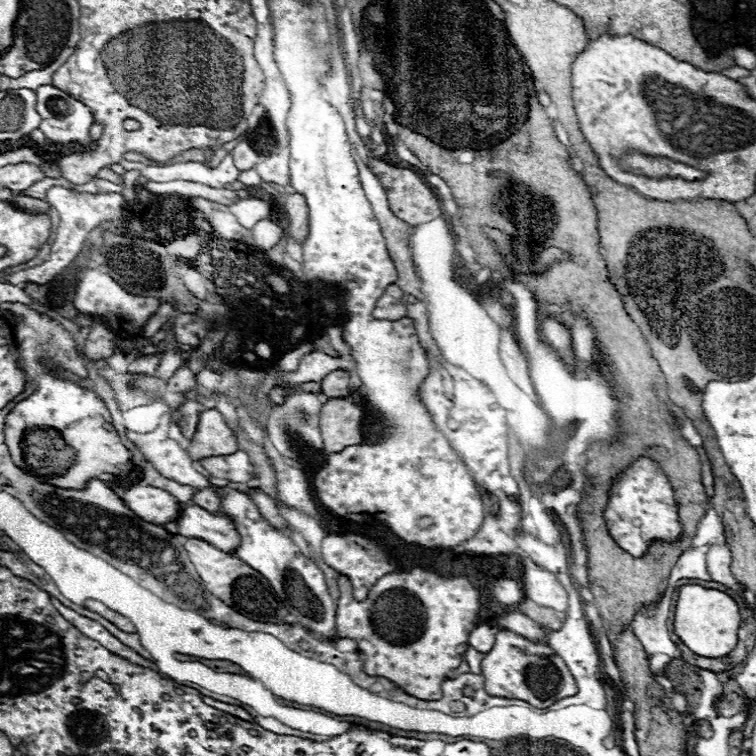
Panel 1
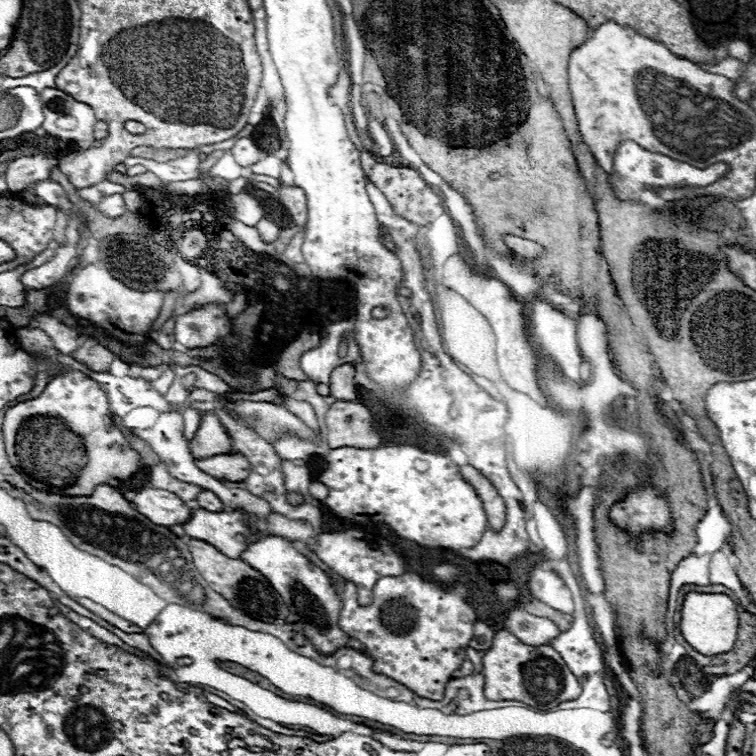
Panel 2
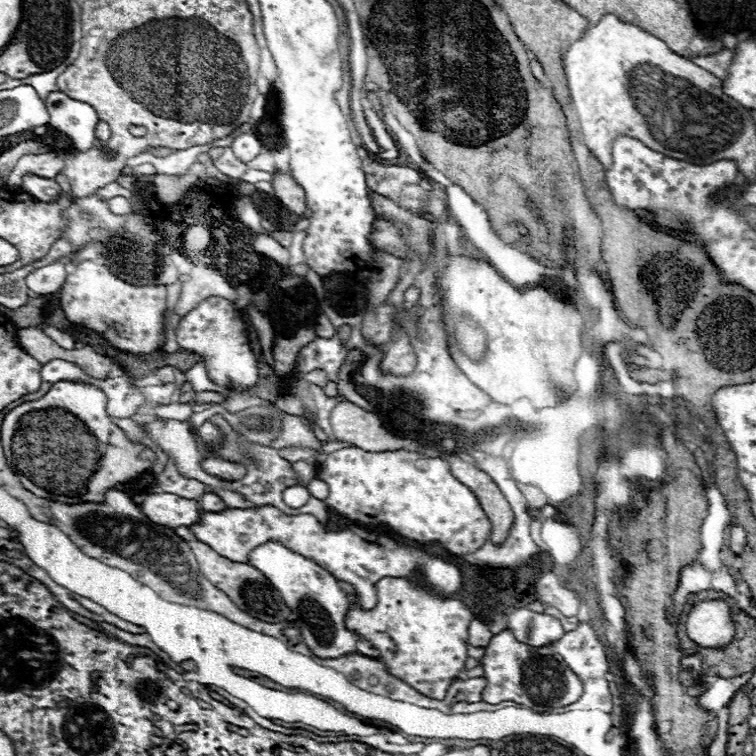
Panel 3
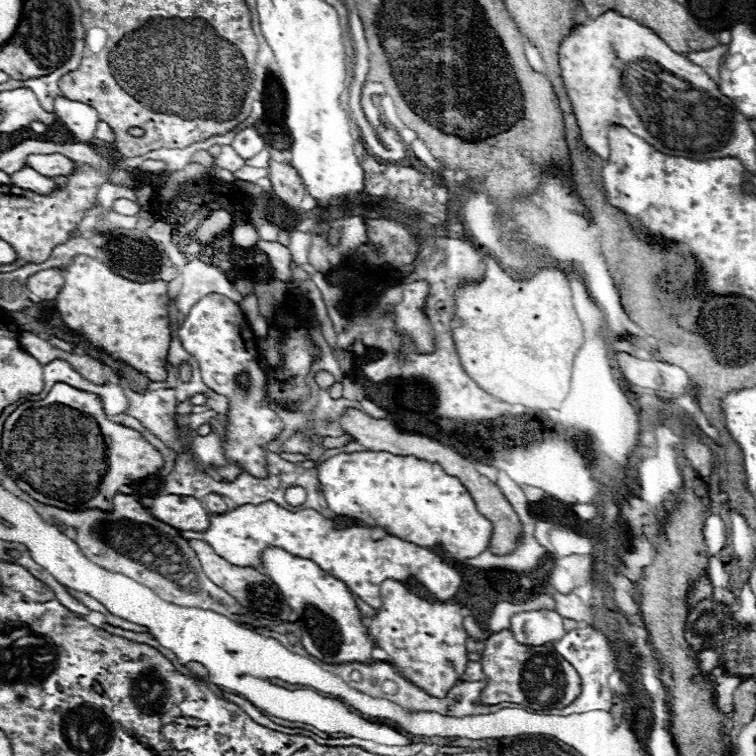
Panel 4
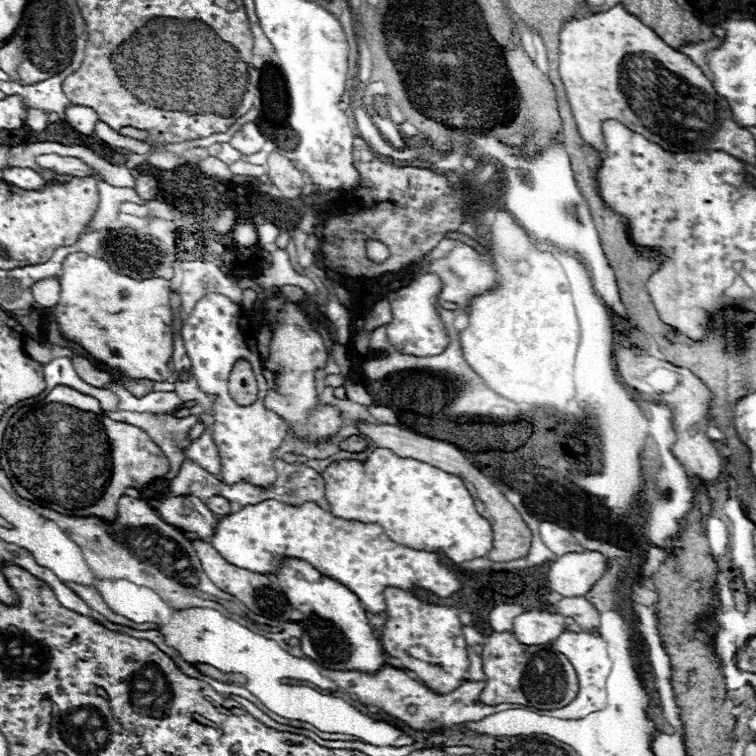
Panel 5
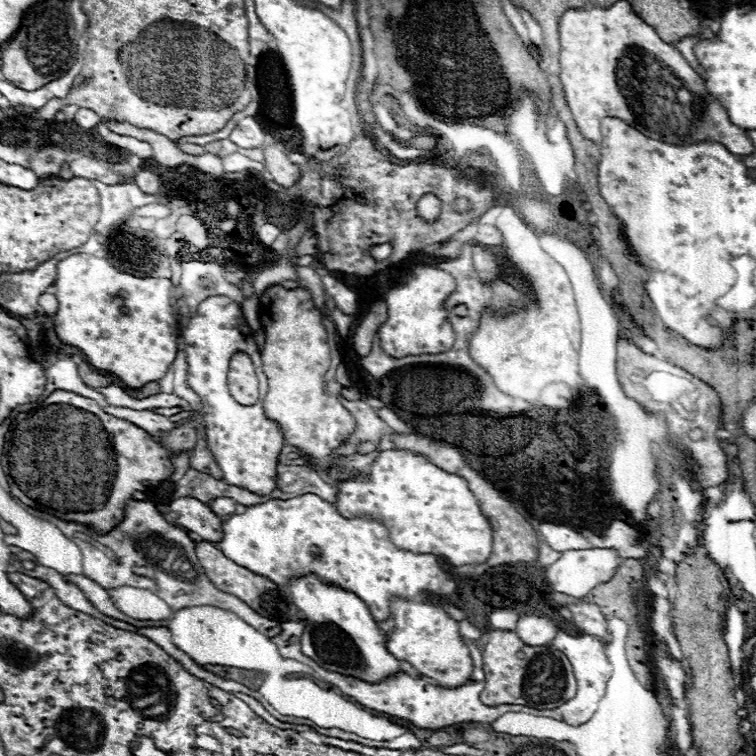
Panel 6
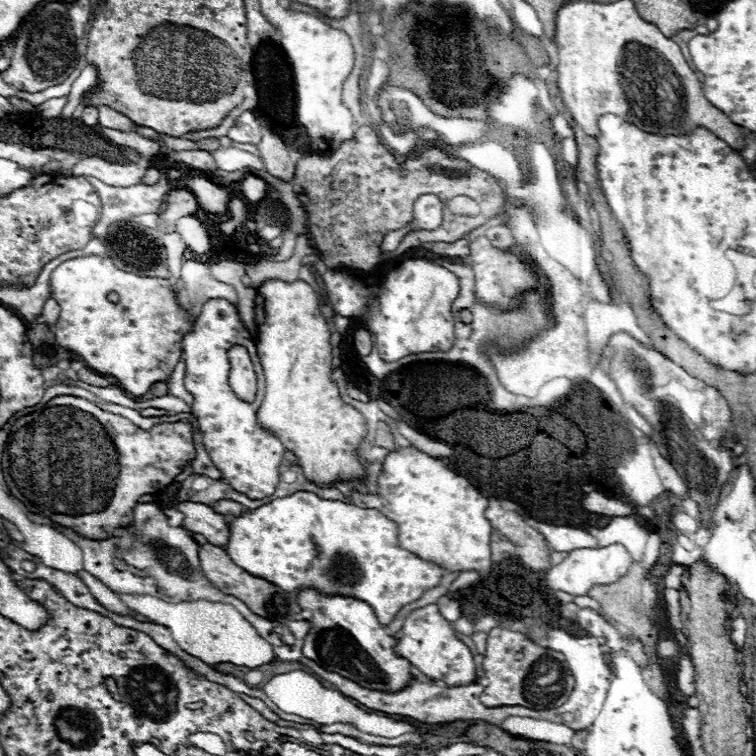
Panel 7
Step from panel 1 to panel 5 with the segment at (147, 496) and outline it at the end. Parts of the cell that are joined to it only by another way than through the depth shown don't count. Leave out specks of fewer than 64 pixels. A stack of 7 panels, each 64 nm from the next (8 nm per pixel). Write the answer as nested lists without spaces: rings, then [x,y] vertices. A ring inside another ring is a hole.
[[[196,496],[164,498],[154,506],[154,510],[170,526],[176,526],[184,532],[196,532],[200,538],[208,538],[210,534],[214,534],[218,522],[216,514],[210,512],[208,506]]]

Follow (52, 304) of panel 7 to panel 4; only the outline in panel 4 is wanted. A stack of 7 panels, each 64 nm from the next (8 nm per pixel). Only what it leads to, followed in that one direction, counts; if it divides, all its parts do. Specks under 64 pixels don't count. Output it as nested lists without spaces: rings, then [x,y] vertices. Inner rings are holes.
[[[62,268],[40,270],[28,278],[28,288],[36,300],[56,300],[62,284],[64,284],[64,270]]]

